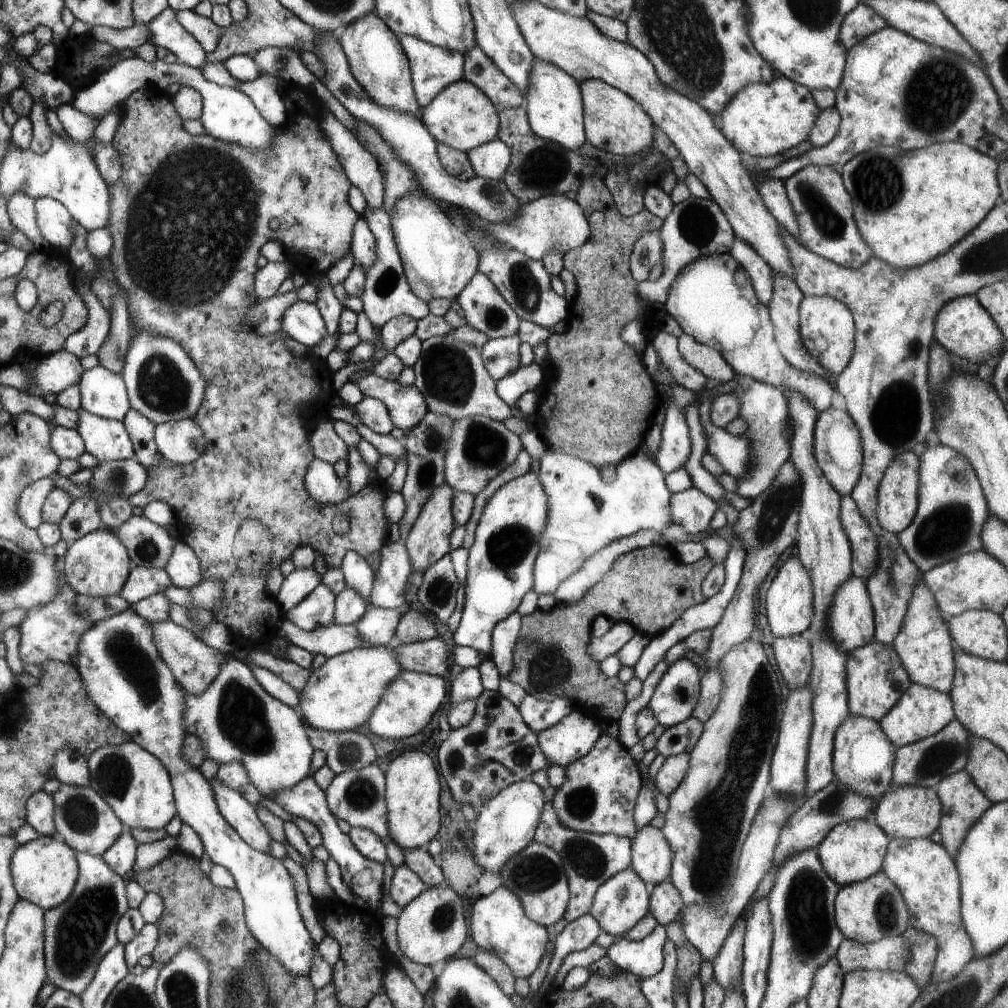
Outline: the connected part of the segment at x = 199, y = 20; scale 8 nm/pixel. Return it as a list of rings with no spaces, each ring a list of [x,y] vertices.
[[[175,10],[175,20],[183,26],[183,30],[187,30],[189,34],[193,34],[193,38],[197,38],[197,42],[201,44],[205,54],[215,52],[221,30],[223,30],[221,26],[217,26],[209,18],[195,14],[193,10]]]

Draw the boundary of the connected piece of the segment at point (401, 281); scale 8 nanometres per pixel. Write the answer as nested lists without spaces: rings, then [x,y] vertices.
[[[381,206],[379,210],[369,212],[369,216],[363,216],[363,218],[367,220],[367,226],[375,236],[375,260],[365,270],[365,286],[363,286],[363,294],[359,296],[361,302],[363,302],[365,316],[377,328],[381,328],[387,320],[397,318],[397,316],[411,316],[415,320],[427,316],[429,314],[427,304],[413,294],[413,290],[407,282],[407,276],[403,272],[403,262],[401,262],[401,256],[399,256],[399,250],[397,250],[397,244],[395,244],[391,218],[389,218],[387,210]]]

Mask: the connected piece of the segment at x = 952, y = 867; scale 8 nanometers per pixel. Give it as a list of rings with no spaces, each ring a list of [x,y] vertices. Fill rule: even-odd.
[[[891,838],[887,844],[887,854],[883,858],[881,872],[885,872],[885,876],[899,888],[909,910],[909,926],[939,938],[939,954],[935,954],[935,968],[931,970],[929,984],[941,984],[957,976],[975,958],[975,952],[971,950],[959,920],[961,882],[955,860],[949,856],[949,852],[945,852],[941,844],[935,844],[929,838]]]

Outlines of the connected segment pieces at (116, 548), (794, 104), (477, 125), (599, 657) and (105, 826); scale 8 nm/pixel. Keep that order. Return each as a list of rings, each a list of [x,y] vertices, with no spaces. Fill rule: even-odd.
[[[97,528],[67,546],[65,556],[61,558],[61,572],[65,574],[65,580],[71,590],[75,590],[75,594],[91,596],[95,600],[109,598],[123,590],[131,572],[131,558],[113,530]]]
[[[775,76],[769,82],[747,84],[737,90],[733,98],[713,116],[713,122],[737,152],[769,158],[779,156],[787,148],[807,140],[807,132],[819,112],[821,108],[817,108],[817,104],[813,102],[809,88],[785,76]]]
[[[463,78],[451,82],[451,86],[445,86],[421,110],[421,122],[427,126],[427,132],[437,140],[437,144],[445,144],[465,154],[481,144],[495,140],[499,132],[499,112],[495,104],[475,84]]]
[[[625,622],[619,624],[611,624],[611,628],[601,636],[601,638],[591,638],[589,646],[587,646],[587,654],[595,660],[595,662],[603,662],[603,658],[617,654],[617,650],[631,640],[631,636],[635,636],[637,630]]]
[[[61,784],[51,794],[51,798],[55,802],[55,814],[53,814],[55,832],[63,838],[63,844],[71,846],[73,850],[101,856],[119,838],[123,830],[123,822],[117,818],[115,810],[111,810],[111,806],[107,806],[107,802],[93,788]]]

